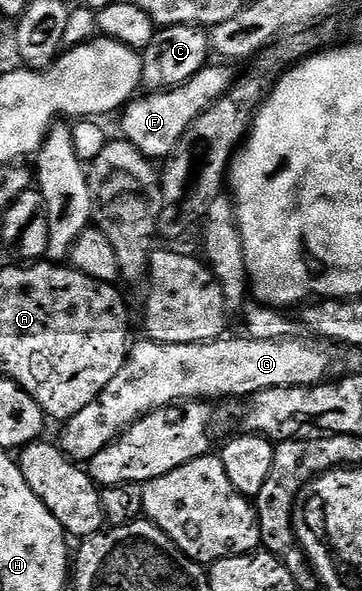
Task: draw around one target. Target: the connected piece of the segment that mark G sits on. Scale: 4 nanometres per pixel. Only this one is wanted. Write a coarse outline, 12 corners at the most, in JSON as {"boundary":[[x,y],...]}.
{"boundary":[[300,338],[133,341],[58,445],[87,464],[139,418],[185,400],[318,386]]}

